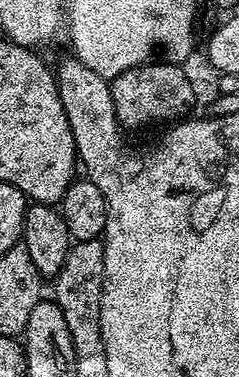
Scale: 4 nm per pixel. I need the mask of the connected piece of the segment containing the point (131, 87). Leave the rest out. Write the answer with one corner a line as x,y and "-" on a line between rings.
151,62
141,64
135,68
129,68
113,77
109,81
110,97
112,106
116,110
116,118
123,129
146,128
149,124
162,124
167,122
178,122
191,115
190,107
194,104
194,84
190,81
190,76
185,72
182,64
168,64
165,62

